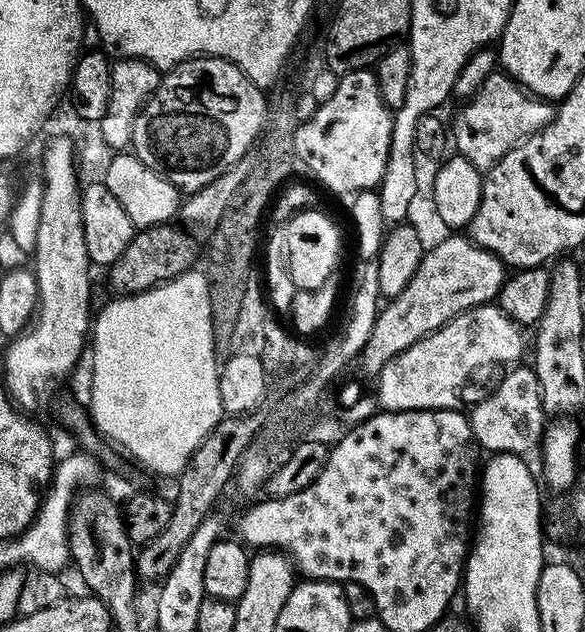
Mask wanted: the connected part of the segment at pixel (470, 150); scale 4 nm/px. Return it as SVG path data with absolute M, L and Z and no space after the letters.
M495 70L486 79L484 86L475 96L469 97L463 104L466 105L459 110L454 124L452 120L452 144L457 155L462 156L468 162L472 162L472 166L476 166L479 172L483 174L494 168L496 162L500 162L500 158L504 158L504 154L511 152L516 145L527 140L532 134L539 132L544 126L548 126L548 122L554 120L556 111L555 105L551 101L541 99L523 90L517 80L510 79L509 76L498 70Z

